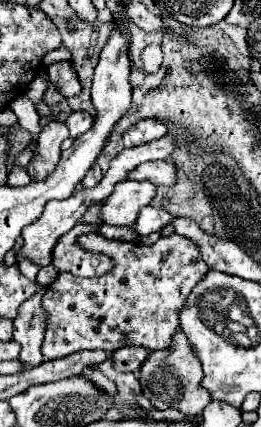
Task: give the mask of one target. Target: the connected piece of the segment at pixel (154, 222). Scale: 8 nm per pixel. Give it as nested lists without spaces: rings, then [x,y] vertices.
[[[148,206],[148,208],[142,208],[140,210],[140,216],[136,220],[136,226],[134,230],[140,234],[140,236],[148,236],[152,232],[160,232],[164,226],[172,224],[176,216],[172,216],[170,212],[166,212],[164,208],[154,208],[154,206]]]

